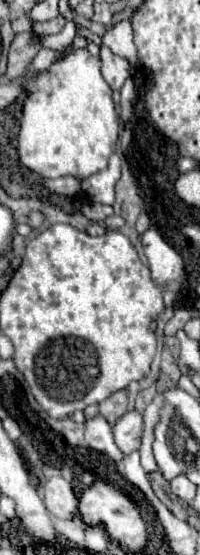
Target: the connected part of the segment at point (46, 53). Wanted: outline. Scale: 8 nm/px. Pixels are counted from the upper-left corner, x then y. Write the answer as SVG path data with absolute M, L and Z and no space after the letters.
M42 48L42 50L38 52L38 56L32 60L30 68L32 68L32 70L46 70L54 60L56 60L56 52L50 48Z

